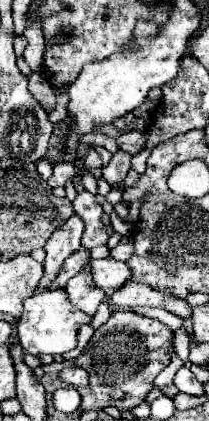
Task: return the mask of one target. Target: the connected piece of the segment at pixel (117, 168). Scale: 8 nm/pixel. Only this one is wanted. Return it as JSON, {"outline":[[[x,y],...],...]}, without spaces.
{"outline":[[[117,150],[111,160],[103,166],[103,178],[109,182],[109,184],[119,184],[125,180],[127,172],[129,172],[129,160],[131,160],[131,154],[129,152],[123,152],[123,150]]]}

